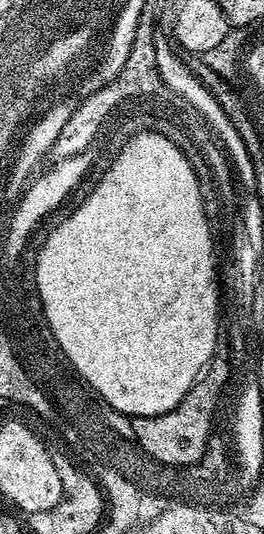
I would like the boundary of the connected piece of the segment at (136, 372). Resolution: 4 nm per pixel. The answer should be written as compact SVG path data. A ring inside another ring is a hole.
M141 130L138 131L137 134L138 136L131 137L130 140L122 146L121 153L113 160L113 165L102 174L101 181L94 186L93 193L91 193L90 196L42 242L41 249L37 252L37 260L35 259L35 271L38 278L41 279L41 283L38 284L38 286L41 287L42 295L45 297L46 308L49 308L49 319L53 320L53 328L56 328L57 336L60 336L62 344L65 345L65 350L69 352L69 356L72 356L73 360L76 361L77 366L81 368L81 372L89 377L89 380L91 380L93 384L96 384L97 388L101 389L101 392L104 393L106 402L123 414L147 414L148 416L158 416L167 410L171 410L175 406L179 406L179 402L191 390L191 386L196 382L197 377L208 368L209 360L216 350L217 329L219 327L219 321L217 321L217 272L213 269L215 255L213 253L211 234L209 233L209 224L211 220L204 210L204 204L200 196L199 182L197 181L196 174L194 174L192 170L192 166L188 162L188 158L184 156L176 145L171 143L167 138L159 135L159 133Z

